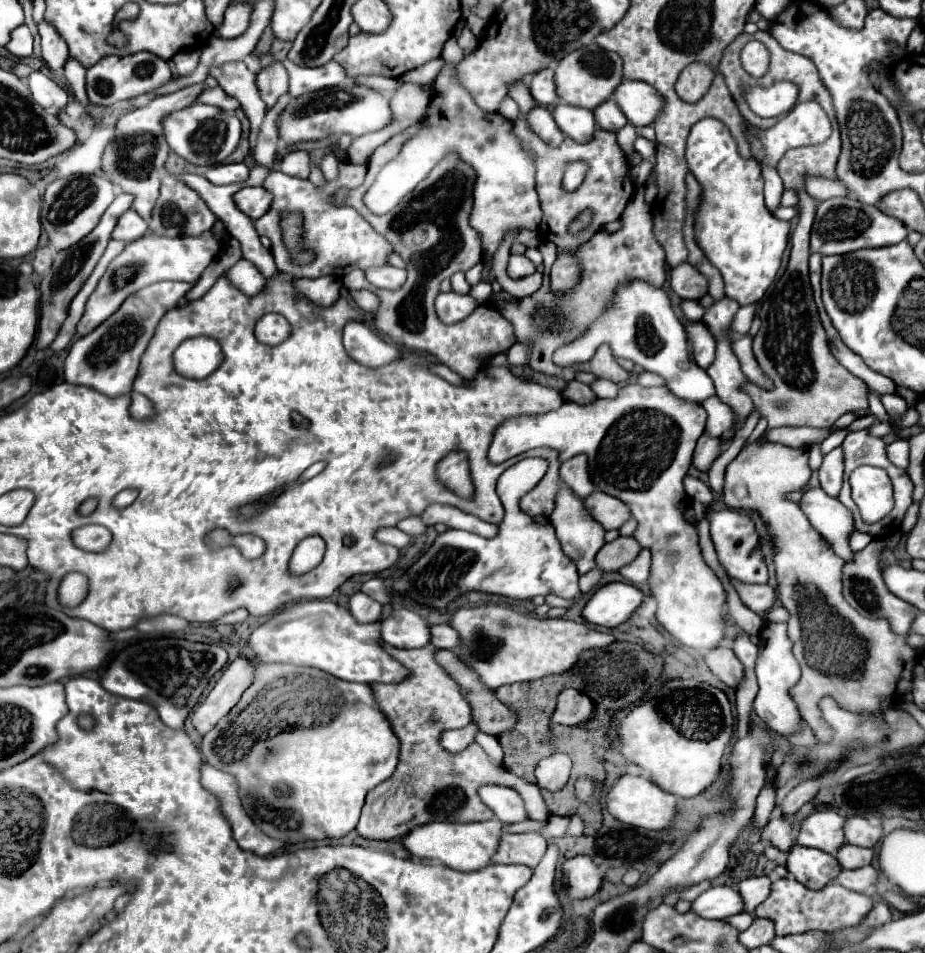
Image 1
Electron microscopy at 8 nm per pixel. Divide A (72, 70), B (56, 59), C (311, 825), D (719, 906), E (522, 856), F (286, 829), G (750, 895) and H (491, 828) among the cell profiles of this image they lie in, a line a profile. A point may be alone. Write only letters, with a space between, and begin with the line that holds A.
A
B
C F
D
E
G
H

